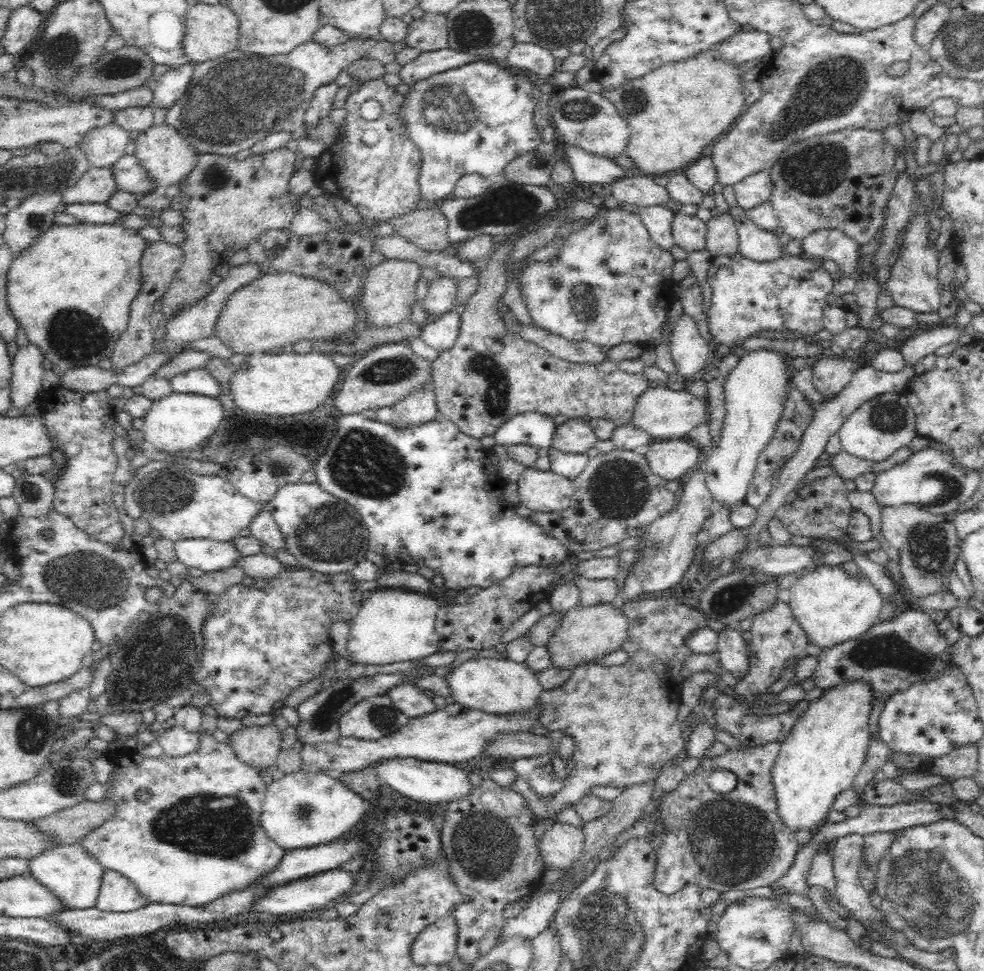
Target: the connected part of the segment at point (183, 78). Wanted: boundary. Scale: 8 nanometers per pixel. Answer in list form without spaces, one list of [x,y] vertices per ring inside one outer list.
[[[187,62],[171,66],[170,70],[162,74],[151,87],[149,106],[152,109],[171,107],[183,96],[192,73],[193,65]]]

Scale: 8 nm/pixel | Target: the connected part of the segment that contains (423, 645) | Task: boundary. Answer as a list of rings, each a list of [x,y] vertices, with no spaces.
[[[402,589],[373,590],[363,599],[358,614],[351,619],[347,652],[354,663],[387,665],[420,661],[438,652],[439,637],[435,620],[441,601],[430,594]]]

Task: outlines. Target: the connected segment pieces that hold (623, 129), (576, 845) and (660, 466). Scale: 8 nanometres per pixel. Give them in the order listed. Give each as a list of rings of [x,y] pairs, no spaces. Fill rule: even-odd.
[[[575,86],[558,90],[556,96],[558,103],[553,109],[554,121],[551,124],[556,130],[557,137],[596,156],[614,159],[624,154],[630,139],[630,129],[626,121],[617,114],[610,100],[601,94]]]
[[[554,821],[539,840],[539,856],[547,868],[565,870],[581,857],[585,834],[583,827]]]
[[[690,439],[654,440],[645,453],[654,474],[668,480],[679,480],[690,470],[696,469],[703,452]]]

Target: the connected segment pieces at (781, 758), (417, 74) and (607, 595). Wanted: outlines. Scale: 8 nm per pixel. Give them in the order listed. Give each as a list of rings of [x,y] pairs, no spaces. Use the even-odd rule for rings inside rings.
[[[847,681],[828,689],[800,713],[772,768],[772,782],[780,820],[794,830],[815,831],[831,811],[835,798],[852,786],[864,765],[870,738],[868,717],[878,694],[870,683]]]
[[[450,47],[421,52],[421,55],[418,55],[413,61],[402,65],[399,76],[402,83],[412,85],[426,76],[432,76],[432,74],[438,74],[479,59],[482,60],[482,58],[482,56],[475,54],[452,50]]]
[[[577,576],[574,583],[580,591],[578,604],[582,606],[610,603],[621,588],[621,579],[592,580]]]

